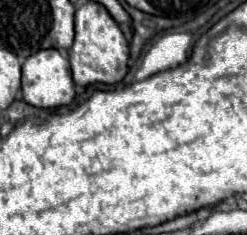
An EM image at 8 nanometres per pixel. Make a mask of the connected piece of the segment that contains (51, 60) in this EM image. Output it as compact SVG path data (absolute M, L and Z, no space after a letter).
M49 48L49 50L39 50L31 54L21 68L21 92L23 100L31 106L37 108L57 108L57 106L67 106L75 98L75 86L71 80L71 68L69 60L65 58L63 52Z

